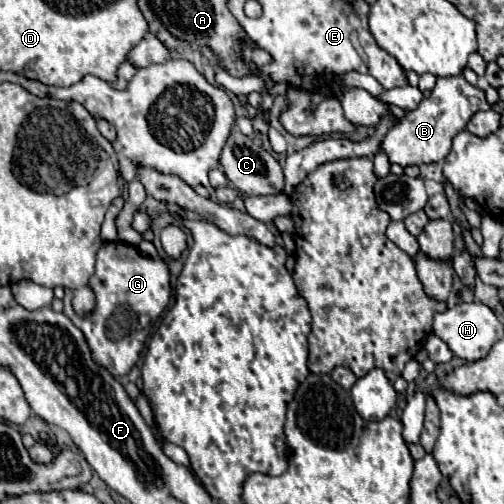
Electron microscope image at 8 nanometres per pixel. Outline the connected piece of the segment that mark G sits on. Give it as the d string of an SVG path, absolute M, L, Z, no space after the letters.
M108 241L96 253L96 271L88 279L94 291L96 305L92 313L80 317L72 309L72 289L64 291L64 315L84 333L96 363L106 367L114 377L126 375L138 361L148 329L164 313L170 303L170 269L164 261L164 271L158 259L144 257L134 245L124 241Z

